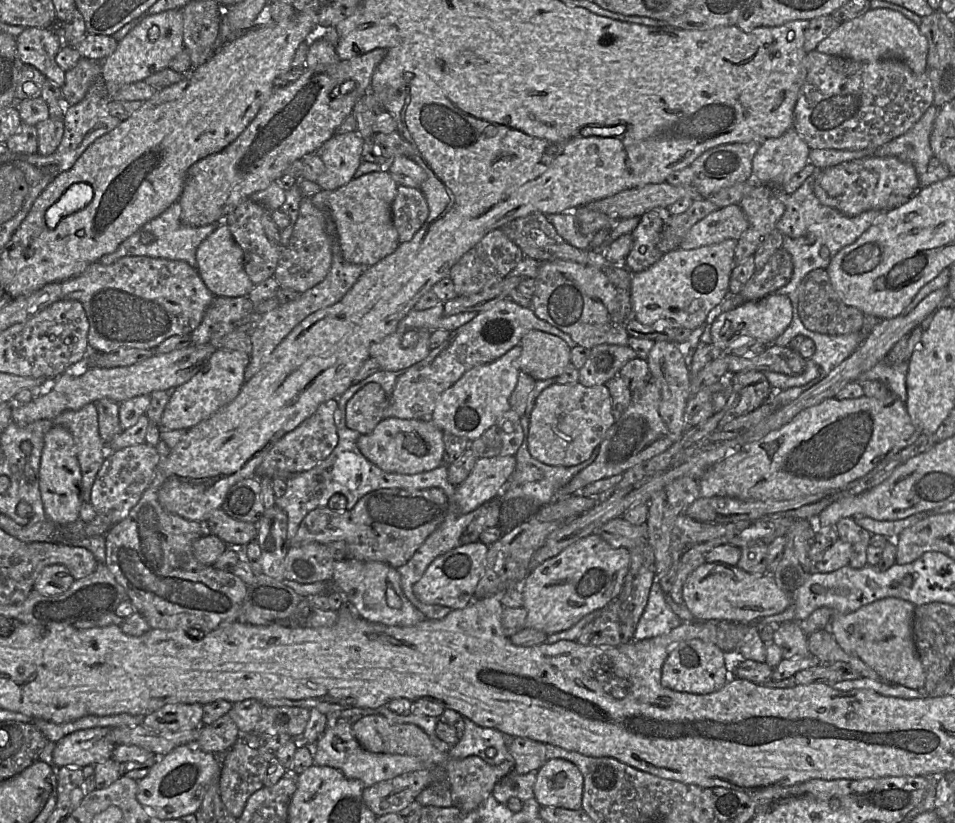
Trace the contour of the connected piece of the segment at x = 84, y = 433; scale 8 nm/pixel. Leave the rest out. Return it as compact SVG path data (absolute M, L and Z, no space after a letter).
M89 403L77 411L65 411L52 423L53 426L64 427L73 436L82 474L82 499L83 502L91 502L93 484L109 452L99 432L95 403Z

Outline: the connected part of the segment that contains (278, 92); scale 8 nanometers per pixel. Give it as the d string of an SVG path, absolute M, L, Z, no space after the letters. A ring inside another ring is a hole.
M377 48L350 60L340 60L336 64L318 64L306 68L295 81L276 87L256 117L236 140L222 151L199 160L189 168L183 191L178 199L182 222L200 227L224 221L226 216L252 194L278 181L294 161L317 152L336 134L342 122L352 113L355 104L370 91L372 75L386 54L386 49ZM347 81L353 81L354 88L350 92L341 93L340 86Z

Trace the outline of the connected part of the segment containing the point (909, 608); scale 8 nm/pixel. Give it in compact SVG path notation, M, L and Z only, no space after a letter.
M886 597L866 604L854 612L833 616L829 629L846 652L860 658L877 672L881 680L924 691L925 670L912 631L915 607L909 601Z

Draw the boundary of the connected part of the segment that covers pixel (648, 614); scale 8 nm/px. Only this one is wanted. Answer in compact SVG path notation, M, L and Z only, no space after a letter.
M656 575L648 604L634 633L634 641L643 641L669 633L683 623L665 600Z

